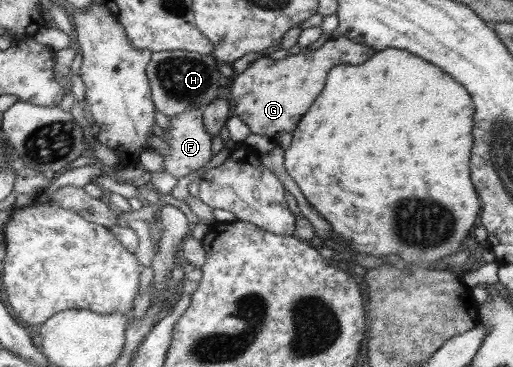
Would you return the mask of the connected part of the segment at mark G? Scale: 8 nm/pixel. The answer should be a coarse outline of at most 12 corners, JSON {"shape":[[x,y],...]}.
{"shape":[[336,35],[249,63],[231,115],[253,134],[295,130],[334,66],[376,51]]}

